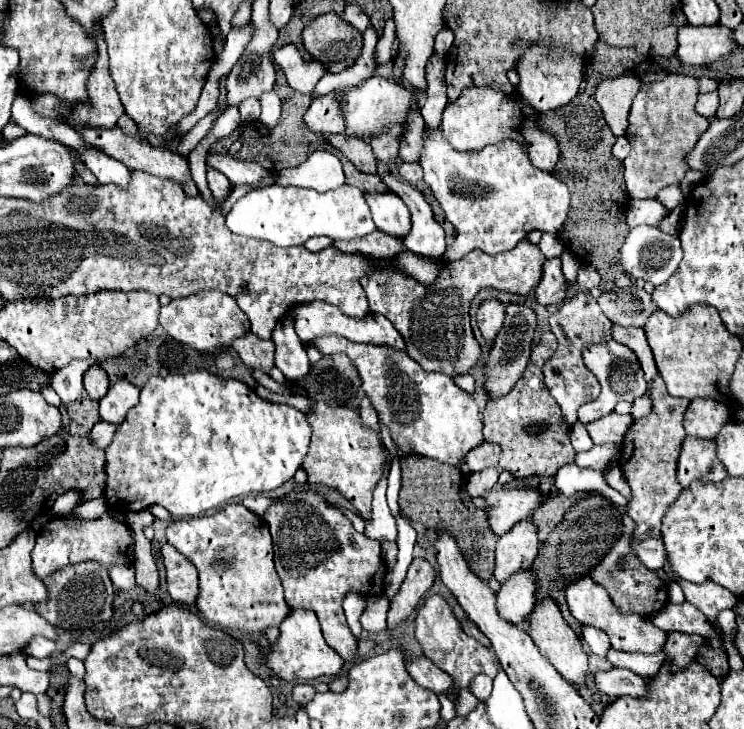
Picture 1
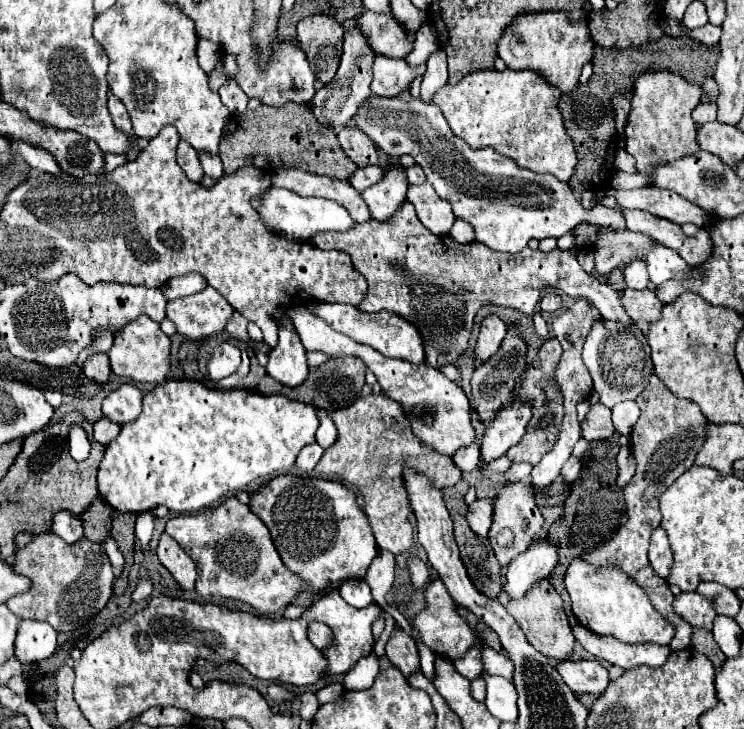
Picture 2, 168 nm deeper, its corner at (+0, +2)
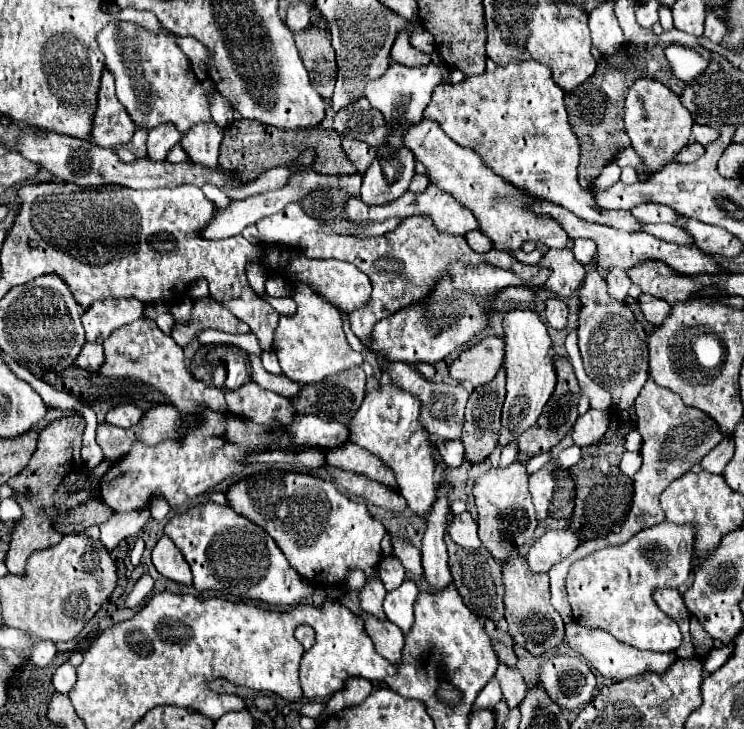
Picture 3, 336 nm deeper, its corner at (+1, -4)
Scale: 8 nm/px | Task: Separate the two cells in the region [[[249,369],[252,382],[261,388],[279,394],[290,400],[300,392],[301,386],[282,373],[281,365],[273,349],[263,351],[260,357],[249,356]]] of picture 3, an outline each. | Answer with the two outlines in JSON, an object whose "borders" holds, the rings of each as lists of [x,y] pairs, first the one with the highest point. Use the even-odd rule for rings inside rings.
{"borders":[[[[273,349],[269,351],[263,351],[260,359],[264,369],[267,370],[267,372],[270,372],[270,374],[279,375],[282,373],[281,365],[279,365],[277,355],[274,354]]],[[[257,355],[249,356],[249,369],[252,382],[265,390],[277,393],[288,400],[295,398],[300,392],[301,386],[295,380],[291,380],[283,373],[275,375],[267,372]]]]}

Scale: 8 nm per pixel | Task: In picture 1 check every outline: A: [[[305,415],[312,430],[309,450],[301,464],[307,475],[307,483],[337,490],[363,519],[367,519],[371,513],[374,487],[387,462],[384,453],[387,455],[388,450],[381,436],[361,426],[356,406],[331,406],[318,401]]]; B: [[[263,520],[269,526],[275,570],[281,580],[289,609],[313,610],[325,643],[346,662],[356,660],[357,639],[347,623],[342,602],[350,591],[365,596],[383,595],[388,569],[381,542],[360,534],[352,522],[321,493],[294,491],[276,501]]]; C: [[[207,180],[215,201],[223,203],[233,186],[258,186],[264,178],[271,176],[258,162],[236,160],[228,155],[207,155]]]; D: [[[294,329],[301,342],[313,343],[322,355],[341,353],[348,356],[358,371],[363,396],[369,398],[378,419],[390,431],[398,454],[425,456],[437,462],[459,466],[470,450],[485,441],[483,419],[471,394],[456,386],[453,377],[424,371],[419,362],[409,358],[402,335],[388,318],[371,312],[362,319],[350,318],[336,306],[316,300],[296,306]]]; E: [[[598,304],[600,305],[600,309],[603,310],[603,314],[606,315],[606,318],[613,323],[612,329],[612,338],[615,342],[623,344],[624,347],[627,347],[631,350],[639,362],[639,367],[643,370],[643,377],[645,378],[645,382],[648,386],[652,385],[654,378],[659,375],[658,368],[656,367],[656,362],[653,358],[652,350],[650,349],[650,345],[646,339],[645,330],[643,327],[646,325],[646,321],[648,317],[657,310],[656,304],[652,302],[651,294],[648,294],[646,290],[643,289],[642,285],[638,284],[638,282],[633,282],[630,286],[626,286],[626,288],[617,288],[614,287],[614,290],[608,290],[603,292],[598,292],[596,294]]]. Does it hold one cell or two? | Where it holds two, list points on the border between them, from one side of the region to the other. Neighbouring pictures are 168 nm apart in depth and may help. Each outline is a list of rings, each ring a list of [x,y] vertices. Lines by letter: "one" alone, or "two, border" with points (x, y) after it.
A: one
B: one
C: two, border (208, 166), (217, 169), (233, 185)
D: two, border (311, 342), (321, 335), (336, 334), (357, 342), (386, 344), (404, 349)
E: two, border (613, 325), (628, 326), (642, 327)

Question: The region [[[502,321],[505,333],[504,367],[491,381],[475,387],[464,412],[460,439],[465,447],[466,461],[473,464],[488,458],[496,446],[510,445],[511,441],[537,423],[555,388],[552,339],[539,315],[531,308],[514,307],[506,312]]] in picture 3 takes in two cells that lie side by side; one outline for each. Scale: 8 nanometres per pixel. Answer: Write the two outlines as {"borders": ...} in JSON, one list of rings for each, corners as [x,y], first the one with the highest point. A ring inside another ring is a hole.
{"borders":[[[[514,307],[506,312],[503,321],[506,369],[506,398],[503,403],[501,427],[496,445],[510,445],[518,436],[538,422],[556,383],[552,339],[539,315],[531,308]]],[[[504,367],[497,371],[495,378],[481,386],[475,387],[470,394],[464,412],[464,423],[460,438],[465,447],[465,459],[469,463],[481,462],[483,459],[488,458],[487,456],[496,449],[496,439],[498,439],[500,432],[500,419],[505,398],[506,369]]]]}

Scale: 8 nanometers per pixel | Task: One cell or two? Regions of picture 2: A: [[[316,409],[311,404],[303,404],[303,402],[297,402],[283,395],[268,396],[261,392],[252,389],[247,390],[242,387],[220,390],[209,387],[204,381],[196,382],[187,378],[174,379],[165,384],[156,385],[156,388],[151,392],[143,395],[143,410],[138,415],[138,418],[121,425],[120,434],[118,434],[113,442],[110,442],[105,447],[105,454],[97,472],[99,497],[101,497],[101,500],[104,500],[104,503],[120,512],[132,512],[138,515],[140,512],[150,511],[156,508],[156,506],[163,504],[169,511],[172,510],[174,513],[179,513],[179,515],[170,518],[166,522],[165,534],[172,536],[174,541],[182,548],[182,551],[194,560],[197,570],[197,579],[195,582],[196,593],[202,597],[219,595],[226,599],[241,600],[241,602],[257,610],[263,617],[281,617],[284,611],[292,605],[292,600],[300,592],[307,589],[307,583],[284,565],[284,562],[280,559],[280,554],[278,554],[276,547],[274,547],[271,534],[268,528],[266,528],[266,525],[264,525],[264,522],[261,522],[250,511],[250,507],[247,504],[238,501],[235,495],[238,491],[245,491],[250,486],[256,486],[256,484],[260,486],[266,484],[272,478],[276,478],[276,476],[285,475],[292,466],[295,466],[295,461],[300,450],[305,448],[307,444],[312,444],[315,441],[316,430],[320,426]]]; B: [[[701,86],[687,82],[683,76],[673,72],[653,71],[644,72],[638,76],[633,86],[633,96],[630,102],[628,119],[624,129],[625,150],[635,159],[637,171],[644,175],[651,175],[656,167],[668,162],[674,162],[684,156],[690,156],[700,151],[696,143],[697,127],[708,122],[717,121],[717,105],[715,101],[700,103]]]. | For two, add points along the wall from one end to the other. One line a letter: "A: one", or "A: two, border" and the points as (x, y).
A: two, border (234, 496), (225, 496), (212, 506), (179, 515)
B: two, border (699, 102), (690, 114), (691, 119), (697, 126)

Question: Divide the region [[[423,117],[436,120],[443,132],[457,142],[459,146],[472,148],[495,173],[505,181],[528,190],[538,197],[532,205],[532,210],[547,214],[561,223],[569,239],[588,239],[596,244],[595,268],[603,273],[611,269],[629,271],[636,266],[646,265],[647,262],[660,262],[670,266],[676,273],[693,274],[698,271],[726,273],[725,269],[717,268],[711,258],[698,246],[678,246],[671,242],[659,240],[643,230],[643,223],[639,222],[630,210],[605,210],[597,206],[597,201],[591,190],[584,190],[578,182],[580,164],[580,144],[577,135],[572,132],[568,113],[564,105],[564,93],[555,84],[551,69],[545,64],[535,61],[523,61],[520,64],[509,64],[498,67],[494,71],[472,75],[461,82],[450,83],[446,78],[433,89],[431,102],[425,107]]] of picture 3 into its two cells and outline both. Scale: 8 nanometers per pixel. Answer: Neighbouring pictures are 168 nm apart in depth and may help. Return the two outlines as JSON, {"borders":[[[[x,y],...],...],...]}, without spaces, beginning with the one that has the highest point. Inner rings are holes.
{"borders":[[[[535,61],[509,64],[494,71],[472,75],[461,82],[450,83],[446,78],[433,89],[431,102],[425,107],[423,117],[436,120],[443,132],[459,146],[472,148],[495,173],[505,181],[528,190],[538,199],[555,203],[575,216],[592,222],[610,226],[627,232],[642,233],[643,223],[630,210],[605,210],[597,206],[591,190],[584,190],[578,182],[580,164],[580,144],[572,132],[568,113],[564,105],[564,93],[555,84],[551,69]]],[[[538,199],[532,205],[532,210],[540,214],[547,214],[554,220],[557,220],[557,222],[560,222],[561,226],[566,230],[569,239],[588,239],[588,241],[595,243],[596,259],[594,266],[603,273],[611,269],[629,271],[629,269],[634,269],[636,266],[646,265],[647,262],[652,262],[653,264],[654,262],[660,262],[662,265],[670,266],[677,274],[693,274],[698,271],[726,273],[725,269],[717,268],[716,264],[713,264],[711,261],[711,258],[705,252],[699,250],[694,243],[688,246],[678,246],[671,242],[659,240],[659,238],[651,236],[651,234],[647,234],[644,231],[642,233],[629,233],[610,226],[587,222],[575,216],[570,210],[566,210],[566,208],[562,208],[545,199]]]]}

